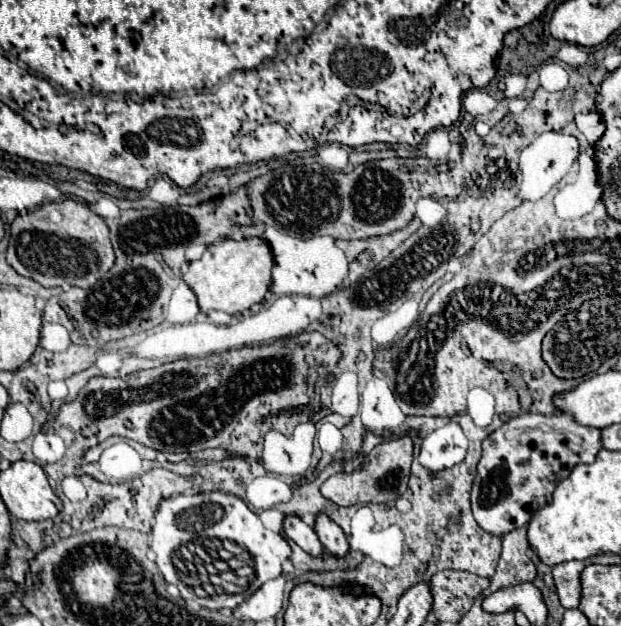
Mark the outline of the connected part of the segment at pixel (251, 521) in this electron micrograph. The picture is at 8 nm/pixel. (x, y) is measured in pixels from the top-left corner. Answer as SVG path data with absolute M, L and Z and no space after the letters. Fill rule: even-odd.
M221 491L197 493L197 495L175 495L175 497L161 499L155 521L153 521L151 551L155 555L155 563L163 573L165 581L173 583L173 577L175 577L181 597L185 601L197 601L207 609L237 607L263 583L279 577L283 561L291 557L291 547L281 533L273 533L265 529L257 513L253 513L241 497L231 493L221 493ZM209 567L217 567L219 571L217 577L209 571Z

